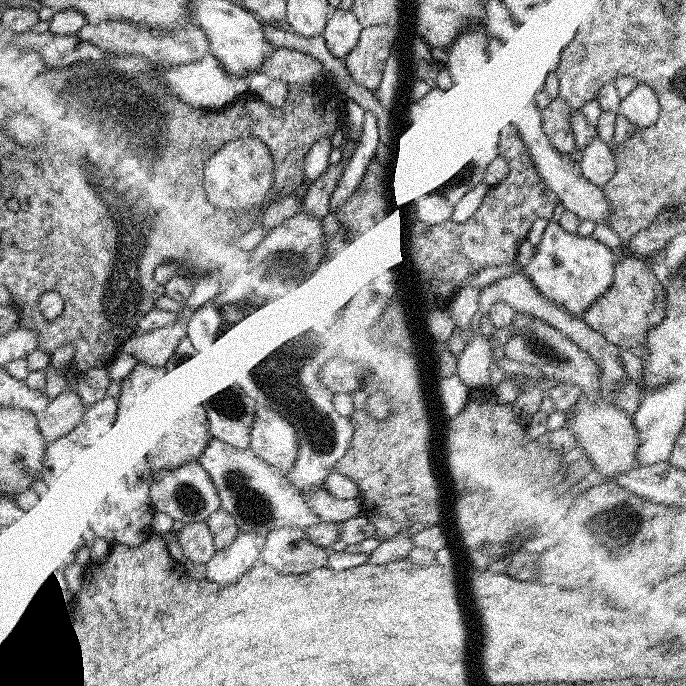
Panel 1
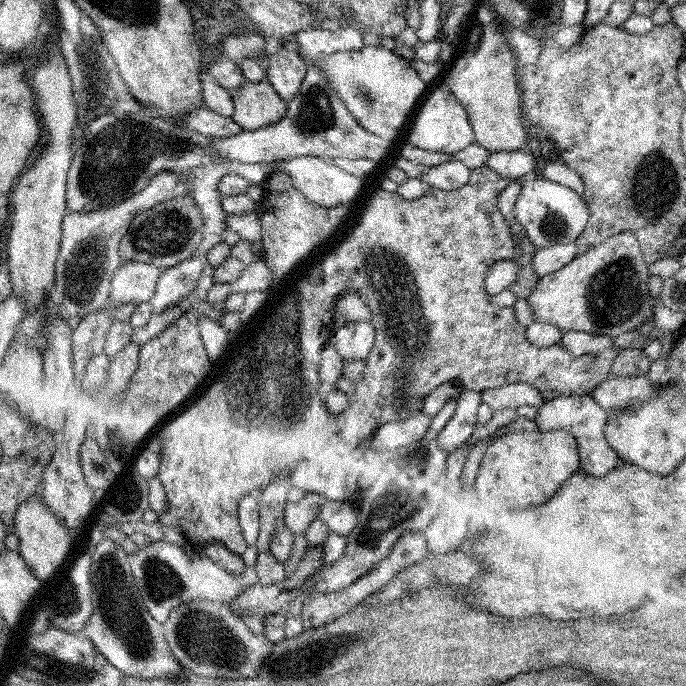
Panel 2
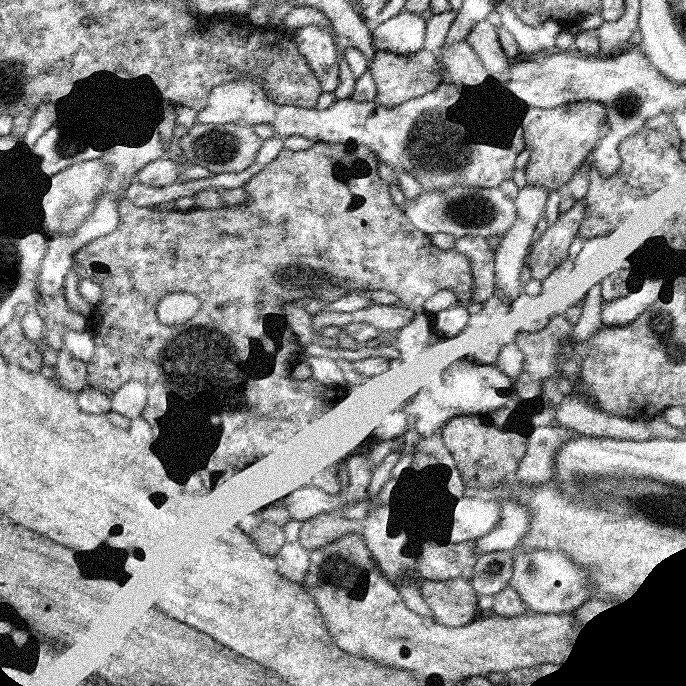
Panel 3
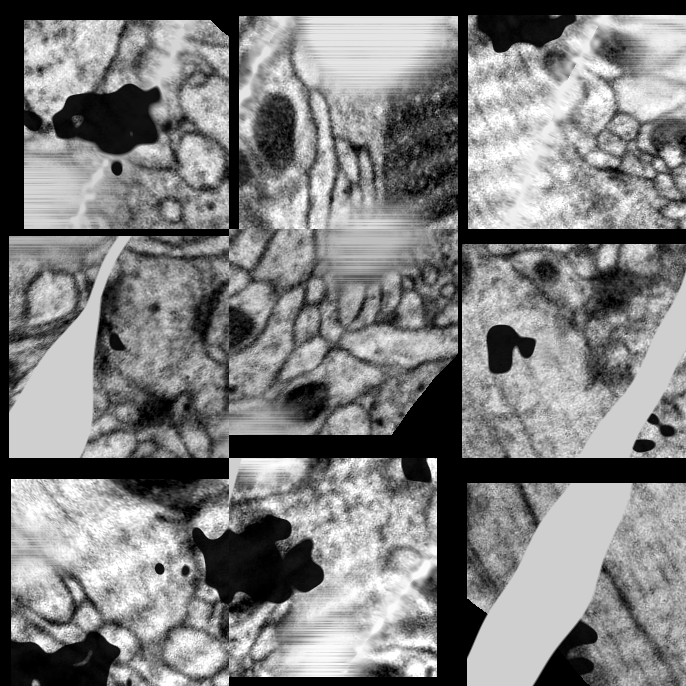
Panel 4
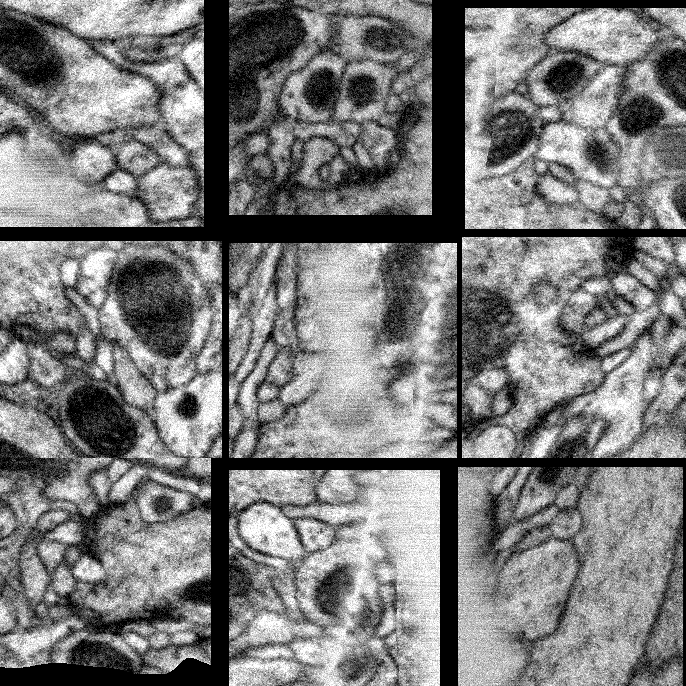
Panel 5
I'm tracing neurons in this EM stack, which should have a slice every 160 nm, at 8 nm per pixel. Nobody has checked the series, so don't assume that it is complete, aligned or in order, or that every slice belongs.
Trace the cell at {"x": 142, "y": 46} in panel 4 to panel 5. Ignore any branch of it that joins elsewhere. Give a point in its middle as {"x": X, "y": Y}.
{"x": 169, "y": 191}

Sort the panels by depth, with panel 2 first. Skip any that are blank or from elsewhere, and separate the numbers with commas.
2, 5, 3, 1, 4

